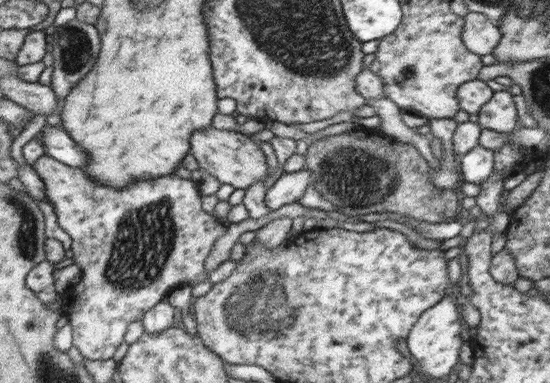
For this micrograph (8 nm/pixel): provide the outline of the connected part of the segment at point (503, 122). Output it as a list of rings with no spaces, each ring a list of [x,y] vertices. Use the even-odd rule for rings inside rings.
[[[507,90],[492,92],[489,101],[484,103],[477,113],[477,123],[481,129],[498,133],[514,131],[516,112],[511,96]]]

